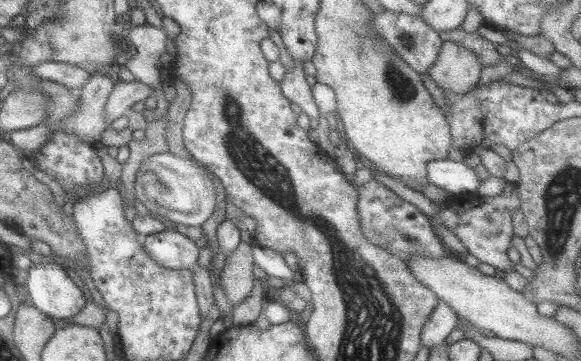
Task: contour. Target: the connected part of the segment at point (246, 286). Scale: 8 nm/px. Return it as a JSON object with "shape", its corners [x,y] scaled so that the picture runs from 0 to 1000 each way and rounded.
{"shape":[[[417,670],[401,706],[389,712],[386,742],[379,756],[382,798],[389,806],[401,856],[410,848],[418,828],[430,817],[435,801],[437,715],[434,701],[435,679]]]}

